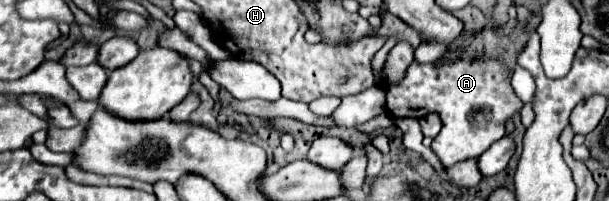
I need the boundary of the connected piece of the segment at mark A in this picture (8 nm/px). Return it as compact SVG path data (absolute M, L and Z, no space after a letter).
M487 54L471 60L459 58L431 64L413 60L399 82L387 82L383 70L379 76L385 84L386 107L393 117L394 111L399 110L399 117L395 118L419 119L420 109L424 109L427 114L437 113L443 119L441 132L431 148L445 168L467 158L479 158L487 146L505 136L505 124L523 108L523 102L511 86L511 70Z

